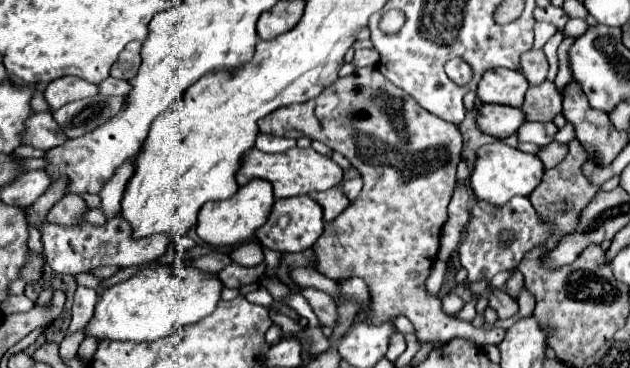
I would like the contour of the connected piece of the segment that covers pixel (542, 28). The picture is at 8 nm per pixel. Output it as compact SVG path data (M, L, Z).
M536 23L534 25L534 33L536 33L536 37L534 37L534 49L542 49L544 47L544 43L552 37L552 33L556 33L558 29L552 25L552 23Z

